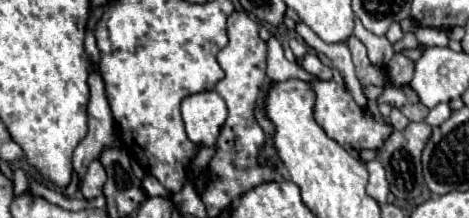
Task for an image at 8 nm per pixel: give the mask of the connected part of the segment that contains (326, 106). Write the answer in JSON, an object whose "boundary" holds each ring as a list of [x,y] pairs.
{"boundary":[[[320,80],[320,82],[310,82],[314,92],[316,92],[316,106],[314,106],[314,118],[316,122],[326,130],[326,134],[330,138],[334,138],[340,146],[344,148],[380,148],[384,144],[384,140],[392,134],[392,126],[388,126],[386,122],[374,118],[370,112],[364,112],[354,100],[352,94],[346,88],[340,88],[334,80]]]}

